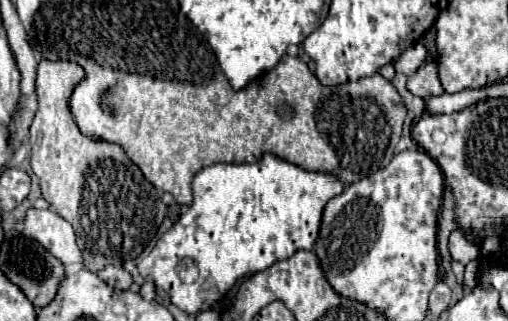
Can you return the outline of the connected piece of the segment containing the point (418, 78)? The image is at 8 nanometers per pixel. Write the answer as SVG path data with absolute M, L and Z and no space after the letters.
M427 62L415 74L411 74L409 80L407 80L407 90L413 96L437 96L437 94L443 94L443 86L439 82L435 62Z

